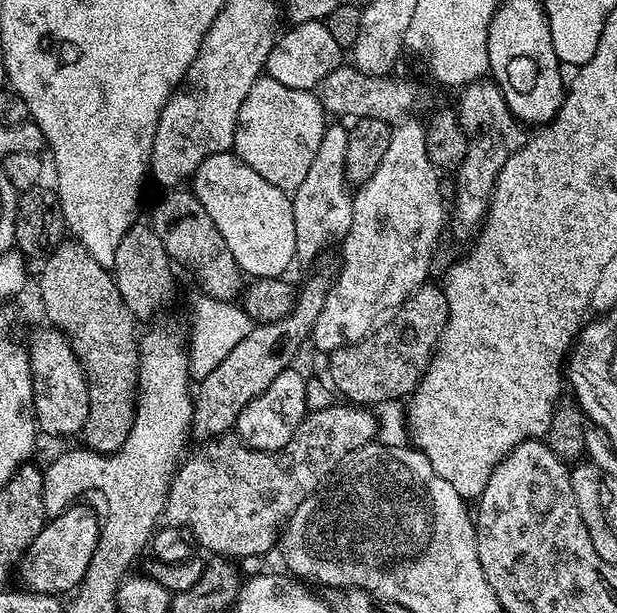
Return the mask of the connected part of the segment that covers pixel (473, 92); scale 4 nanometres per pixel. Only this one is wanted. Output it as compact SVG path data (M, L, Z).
M479 80L467 85L456 113L467 138L465 160L456 169L456 224L470 231L477 229L488 210L489 198L496 185L496 176L502 166L528 142L525 127L519 123L506 106L504 95L498 84L490 80Z

